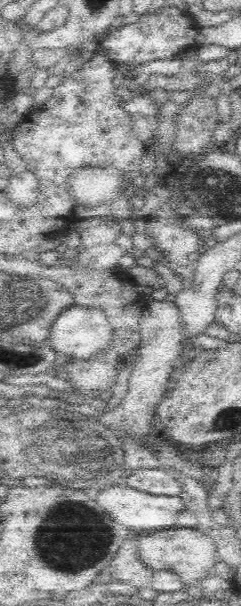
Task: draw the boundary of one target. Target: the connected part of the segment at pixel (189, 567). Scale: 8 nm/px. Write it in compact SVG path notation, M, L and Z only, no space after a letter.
M177 528L136 534L139 555L153 570L173 569L183 585L205 578L216 564L217 545L208 534L195 528Z

